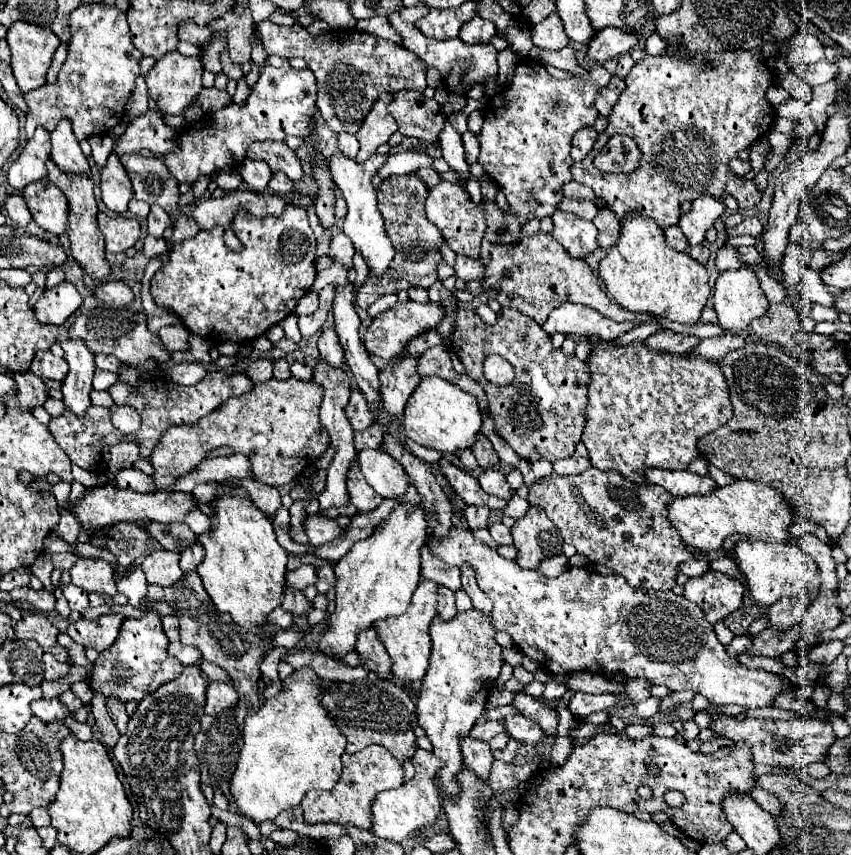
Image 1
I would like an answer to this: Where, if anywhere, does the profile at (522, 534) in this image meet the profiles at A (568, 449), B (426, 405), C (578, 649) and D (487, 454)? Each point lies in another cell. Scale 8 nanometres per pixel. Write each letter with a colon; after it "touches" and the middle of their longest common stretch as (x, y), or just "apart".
A: apart
B: apart
C: touches (522, 567)
D: apart

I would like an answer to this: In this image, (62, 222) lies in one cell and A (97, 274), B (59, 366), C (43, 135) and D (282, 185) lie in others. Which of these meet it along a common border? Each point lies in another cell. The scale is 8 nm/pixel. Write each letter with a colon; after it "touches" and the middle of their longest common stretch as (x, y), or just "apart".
A: touches (66, 200)
B: apart
C: touches (33, 182)
D: apart

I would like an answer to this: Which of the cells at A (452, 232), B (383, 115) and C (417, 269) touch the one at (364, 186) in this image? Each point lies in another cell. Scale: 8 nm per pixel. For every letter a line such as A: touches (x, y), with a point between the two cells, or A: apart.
A: apart
B: touches (365, 160)
C: touches (386, 236)

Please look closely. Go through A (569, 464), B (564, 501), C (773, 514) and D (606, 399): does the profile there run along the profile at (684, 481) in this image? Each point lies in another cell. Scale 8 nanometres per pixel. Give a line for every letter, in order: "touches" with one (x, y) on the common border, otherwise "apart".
A: apart
B: touches (660, 486)
C: touches (695, 494)
D: touches (660, 468)

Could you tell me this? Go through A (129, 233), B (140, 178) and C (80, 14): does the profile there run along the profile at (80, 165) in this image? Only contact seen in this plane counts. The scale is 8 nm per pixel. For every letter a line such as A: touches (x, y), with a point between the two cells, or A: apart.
A: apart
B: apart
C: touches (71, 128)

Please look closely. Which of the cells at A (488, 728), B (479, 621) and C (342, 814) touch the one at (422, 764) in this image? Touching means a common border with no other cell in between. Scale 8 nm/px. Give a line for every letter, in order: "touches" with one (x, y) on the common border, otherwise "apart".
A: apart
B: touches (435, 774)
C: touches (374, 799)

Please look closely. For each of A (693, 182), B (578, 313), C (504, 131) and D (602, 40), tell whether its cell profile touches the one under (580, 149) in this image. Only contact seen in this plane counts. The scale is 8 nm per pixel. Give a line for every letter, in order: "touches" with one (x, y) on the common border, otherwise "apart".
A: touches (588, 151)
B: apart
C: touches (572, 139)
D: apart

